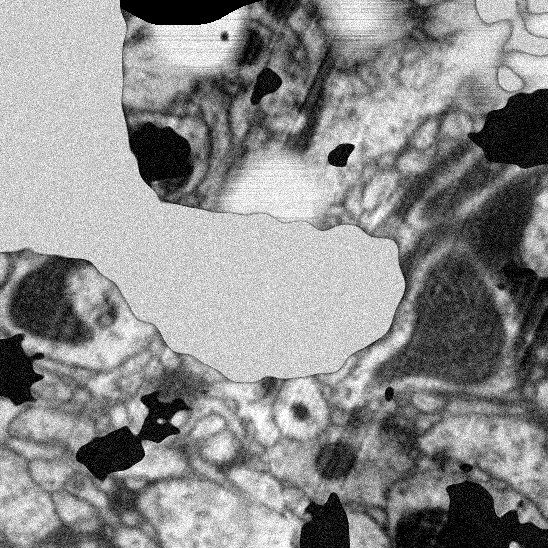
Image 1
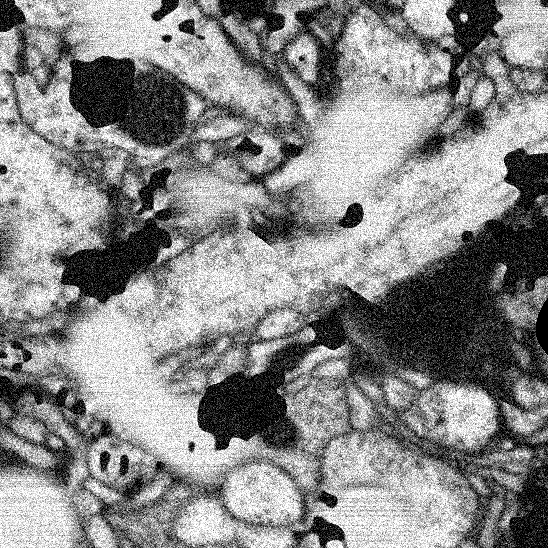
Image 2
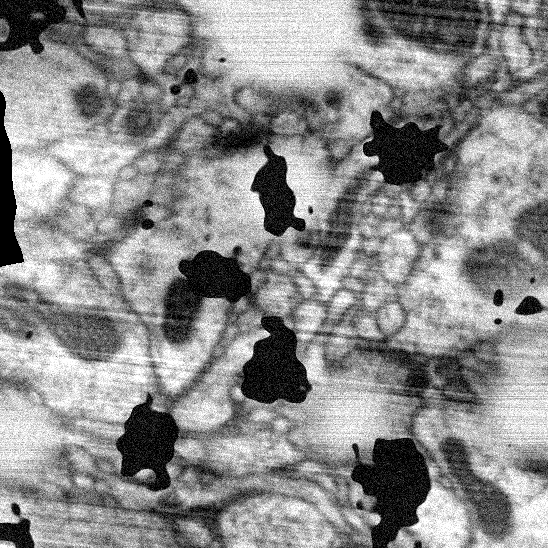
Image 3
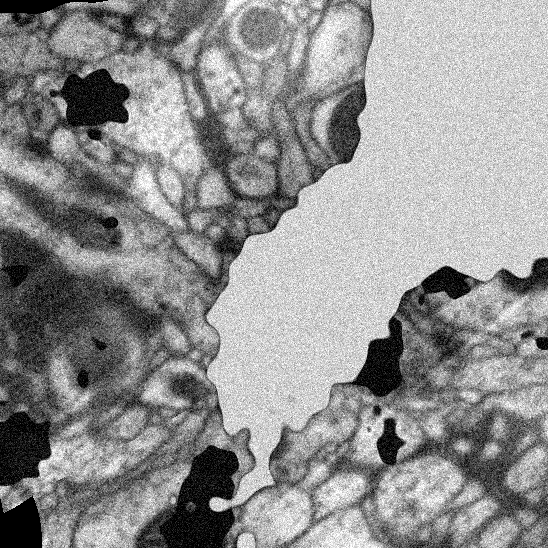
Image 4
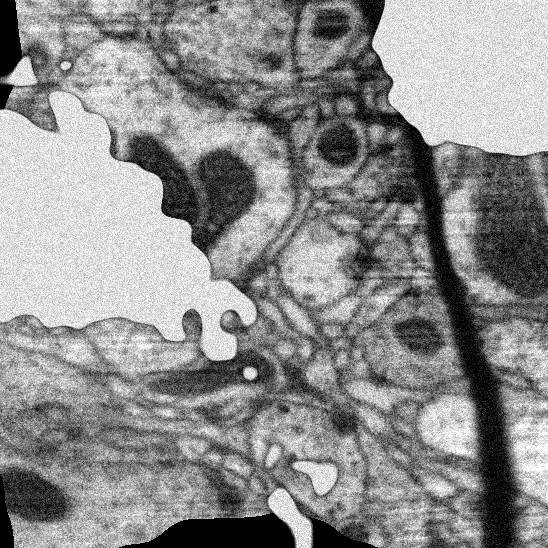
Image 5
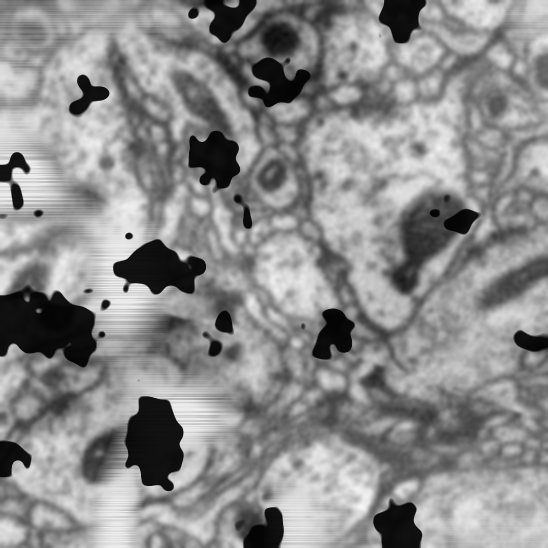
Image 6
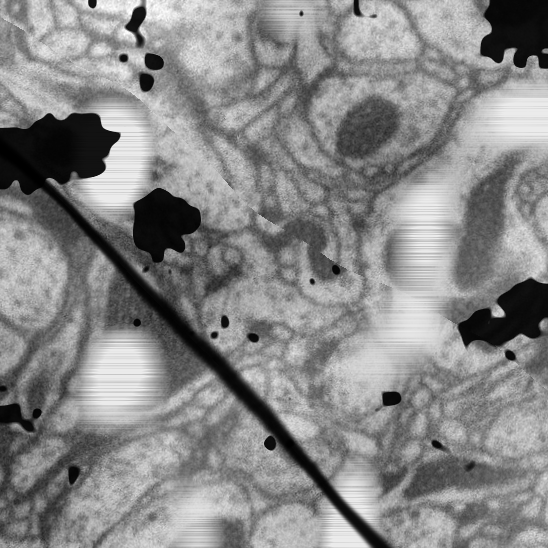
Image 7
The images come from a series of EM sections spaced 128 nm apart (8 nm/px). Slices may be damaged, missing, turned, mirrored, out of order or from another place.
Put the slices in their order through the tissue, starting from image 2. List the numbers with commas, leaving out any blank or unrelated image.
2, 4, 1, 7, 5, 6, 3

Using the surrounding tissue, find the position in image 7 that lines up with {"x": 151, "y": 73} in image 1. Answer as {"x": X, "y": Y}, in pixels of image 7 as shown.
{"x": 364, "y": 38}

